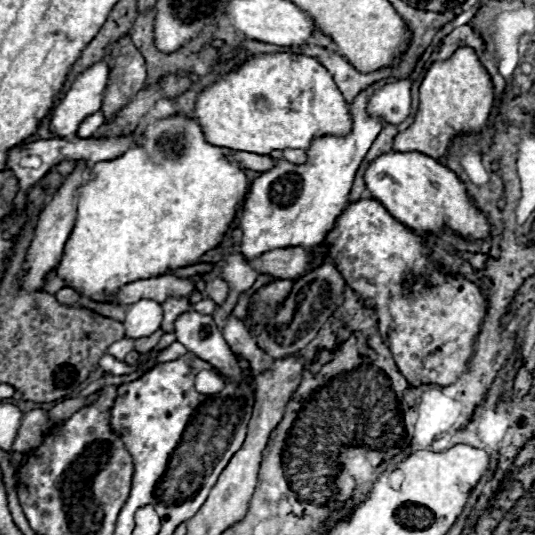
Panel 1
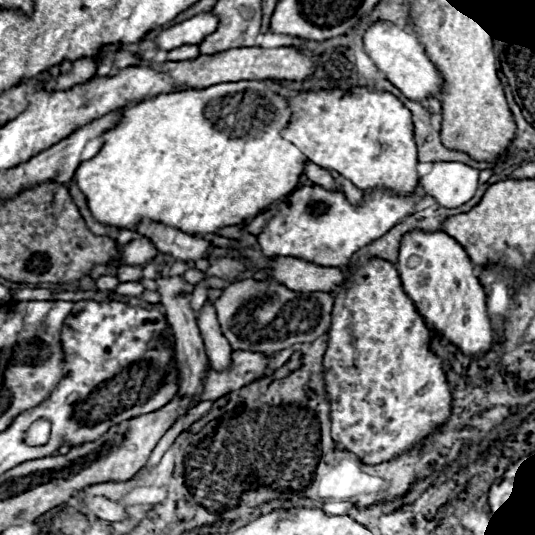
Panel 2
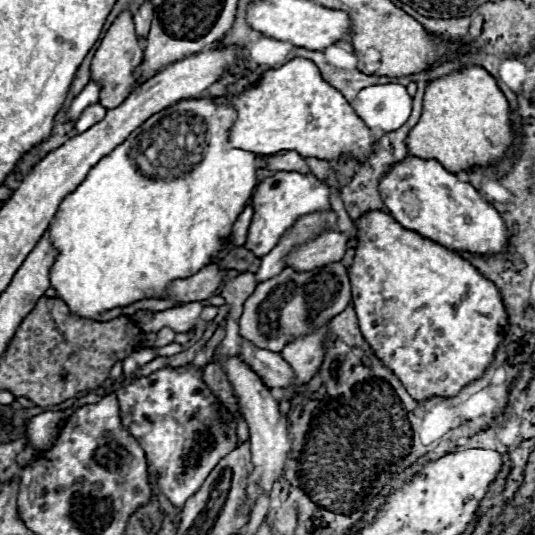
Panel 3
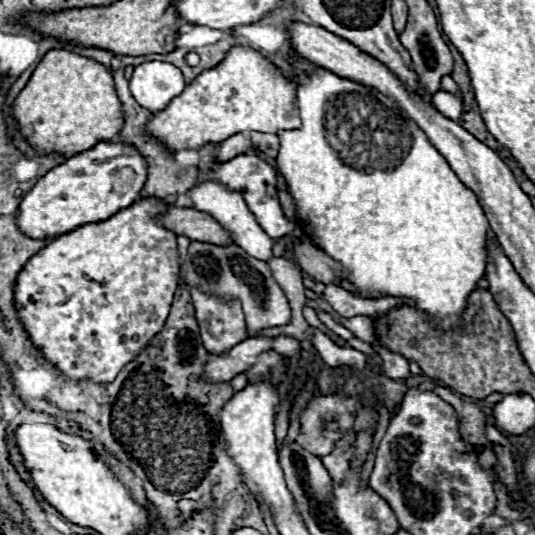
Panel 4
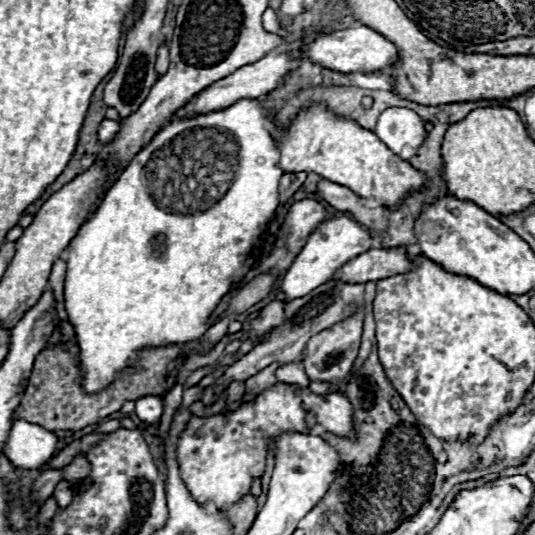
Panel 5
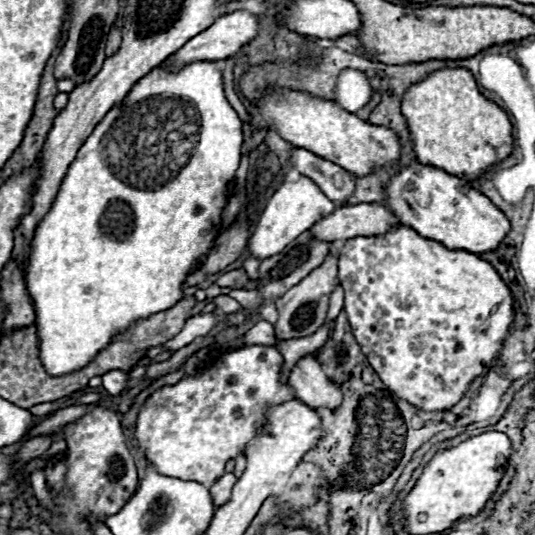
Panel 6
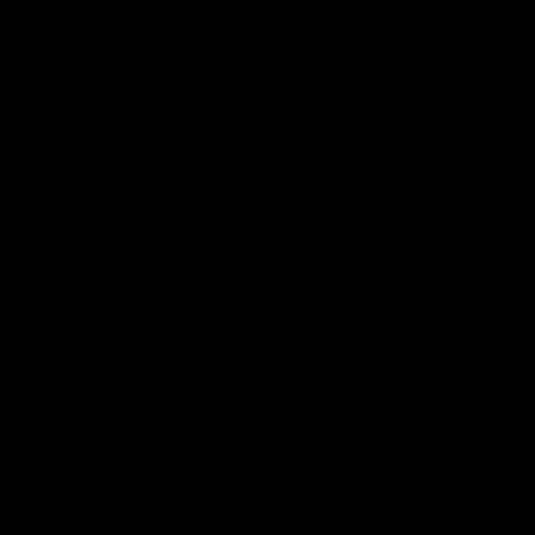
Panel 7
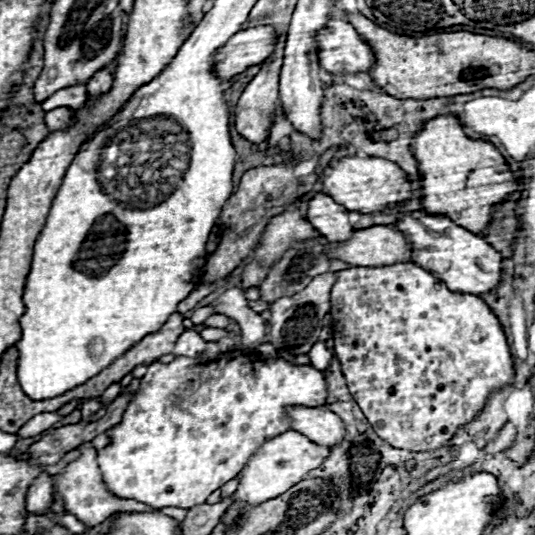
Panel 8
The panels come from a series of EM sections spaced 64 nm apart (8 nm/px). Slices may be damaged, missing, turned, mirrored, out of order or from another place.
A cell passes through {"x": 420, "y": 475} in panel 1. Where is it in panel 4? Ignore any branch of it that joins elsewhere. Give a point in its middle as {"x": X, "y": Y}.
{"x": 61, "y": 467}

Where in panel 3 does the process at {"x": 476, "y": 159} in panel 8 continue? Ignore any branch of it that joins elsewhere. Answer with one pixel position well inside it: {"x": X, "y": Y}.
{"x": 466, "y": 124}

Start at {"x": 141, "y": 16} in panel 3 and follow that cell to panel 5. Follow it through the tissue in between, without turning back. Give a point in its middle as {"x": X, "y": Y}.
{"x": 162, "y": 64}

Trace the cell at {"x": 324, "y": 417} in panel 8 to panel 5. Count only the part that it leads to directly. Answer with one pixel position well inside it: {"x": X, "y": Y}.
{"x": 335, "y": 413}

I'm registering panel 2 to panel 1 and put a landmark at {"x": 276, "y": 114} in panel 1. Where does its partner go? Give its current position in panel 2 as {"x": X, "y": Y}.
{"x": 349, "y": 137}

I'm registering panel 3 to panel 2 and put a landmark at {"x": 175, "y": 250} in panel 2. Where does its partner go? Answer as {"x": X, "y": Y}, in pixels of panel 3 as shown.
{"x": 178, "y": 297}

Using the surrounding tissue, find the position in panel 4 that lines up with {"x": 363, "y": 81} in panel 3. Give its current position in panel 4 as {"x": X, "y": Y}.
{"x": 176, "y": 60}

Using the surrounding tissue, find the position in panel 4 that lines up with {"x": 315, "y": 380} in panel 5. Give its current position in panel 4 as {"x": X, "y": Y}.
{"x": 231, "y": 337}

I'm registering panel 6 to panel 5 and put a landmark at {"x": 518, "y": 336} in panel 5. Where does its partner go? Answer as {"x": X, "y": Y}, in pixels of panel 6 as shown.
{"x": 483, "y": 290}

